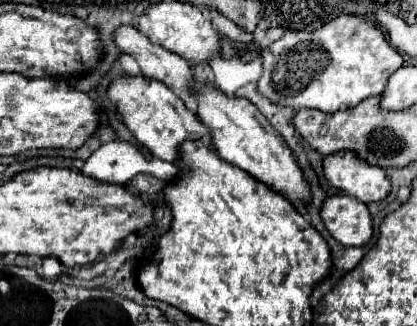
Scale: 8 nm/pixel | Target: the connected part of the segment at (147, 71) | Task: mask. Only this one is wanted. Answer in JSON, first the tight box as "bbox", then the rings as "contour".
{"bbox":[113,25,193,99],"contour":[[[133,25],[117,27],[113,31],[113,41],[123,53],[135,57],[145,77],[167,83],[175,95],[187,99],[185,93],[189,93],[189,89],[193,87],[193,73],[189,69],[189,63],[181,59],[181,55],[171,53],[161,45],[153,45]]]}

